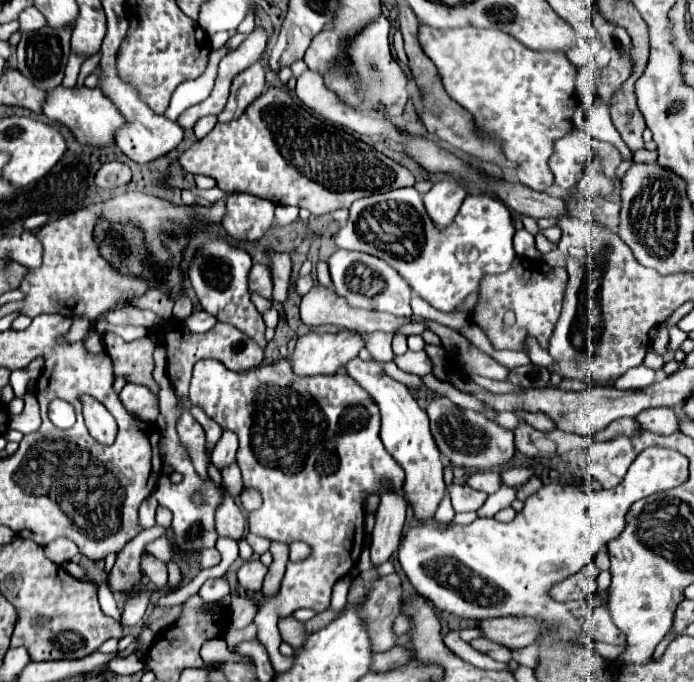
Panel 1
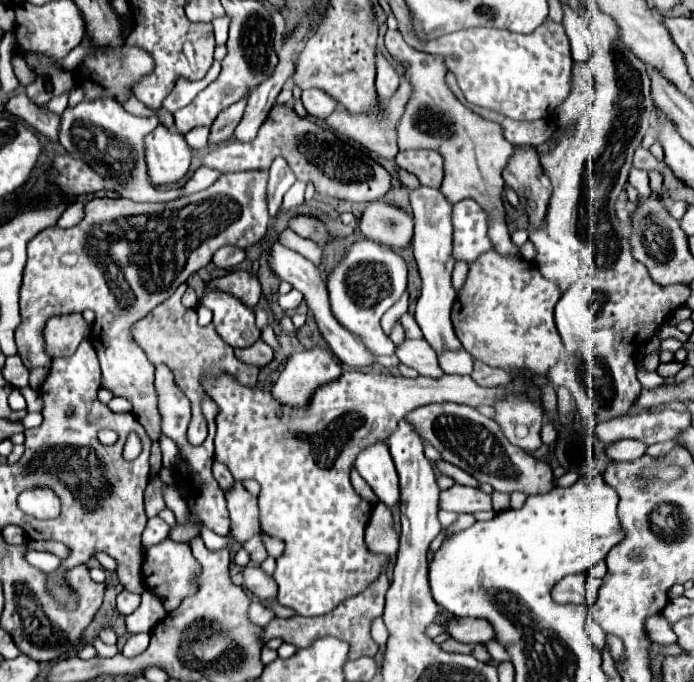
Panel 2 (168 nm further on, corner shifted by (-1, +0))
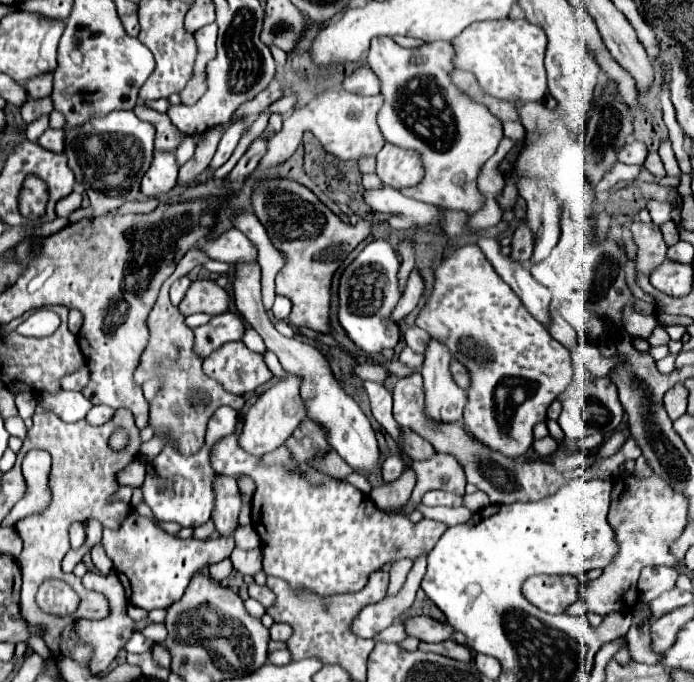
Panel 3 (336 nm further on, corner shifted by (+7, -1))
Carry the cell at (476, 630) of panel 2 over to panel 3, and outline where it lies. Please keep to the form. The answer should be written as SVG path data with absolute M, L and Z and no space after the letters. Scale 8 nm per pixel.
M413 617L405 621L405 629L409 635L417 637L419 641L425 643L439 643L439 641L447 641L453 637L455 629L451 623L439 623L431 617Z

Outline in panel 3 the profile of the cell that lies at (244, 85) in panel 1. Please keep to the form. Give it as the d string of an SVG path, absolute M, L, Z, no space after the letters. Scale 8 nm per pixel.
M217 125L217 127L207 129L207 131L203 133L201 143L199 143L197 149L195 149L195 155L179 169L179 183L193 181L197 175L201 175L201 173L209 167L209 163L211 163L211 159L213 159L213 155L215 155L215 149L217 149L217 143L219 143L221 135L223 135L223 125Z

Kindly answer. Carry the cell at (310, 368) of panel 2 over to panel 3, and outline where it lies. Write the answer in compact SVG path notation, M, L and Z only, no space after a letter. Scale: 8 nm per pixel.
M287 373L279 383L275 383L271 389L267 389L245 413L245 429L239 437L239 445L247 449L249 453L263 455L269 453L285 443L285 439L295 431L295 427L307 417L307 405L301 397L301 381L303 377L297 377L293 373Z

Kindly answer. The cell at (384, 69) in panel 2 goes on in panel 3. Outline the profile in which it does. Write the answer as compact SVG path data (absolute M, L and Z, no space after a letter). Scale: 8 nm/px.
M361 67L357 71L353 71L353 75L349 75L343 81L343 87L351 93L359 93L359 95L377 95L381 91L379 85L379 77L375 73L371 73L371 69Z

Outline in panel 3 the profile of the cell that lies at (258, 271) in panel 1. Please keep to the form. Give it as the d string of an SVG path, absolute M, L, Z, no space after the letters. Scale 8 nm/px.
M193 281L187 297L183 297L179 311L183 315L191 315L197 311L209 313L209 315L219 315L229 309L231 295L227 289L217 285L215 281Z

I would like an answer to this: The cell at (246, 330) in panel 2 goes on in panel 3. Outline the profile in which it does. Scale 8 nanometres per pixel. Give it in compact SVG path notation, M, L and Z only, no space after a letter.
M227 311L221 315L213 315L209 323L195 329L195 351L201 357L207 357L213 349L219 349L223 343L241 341L243 333L245 323L237 313Z

